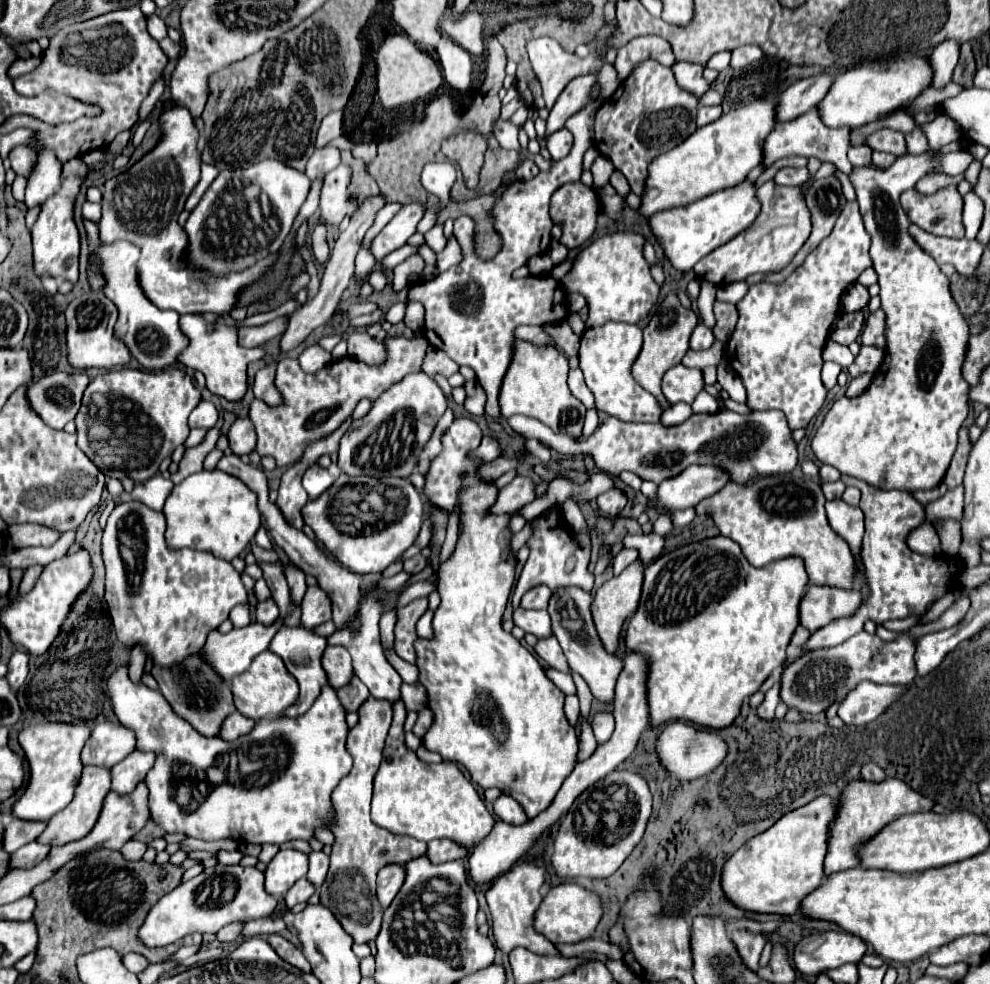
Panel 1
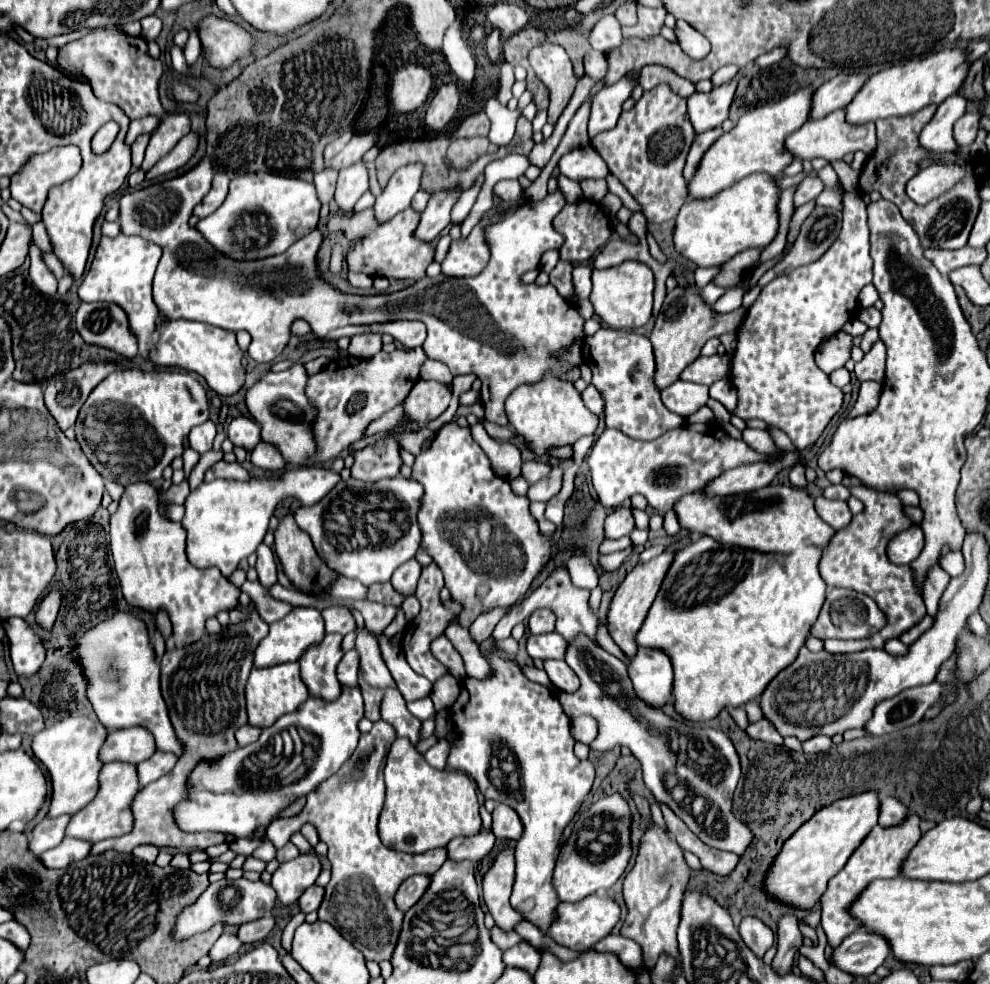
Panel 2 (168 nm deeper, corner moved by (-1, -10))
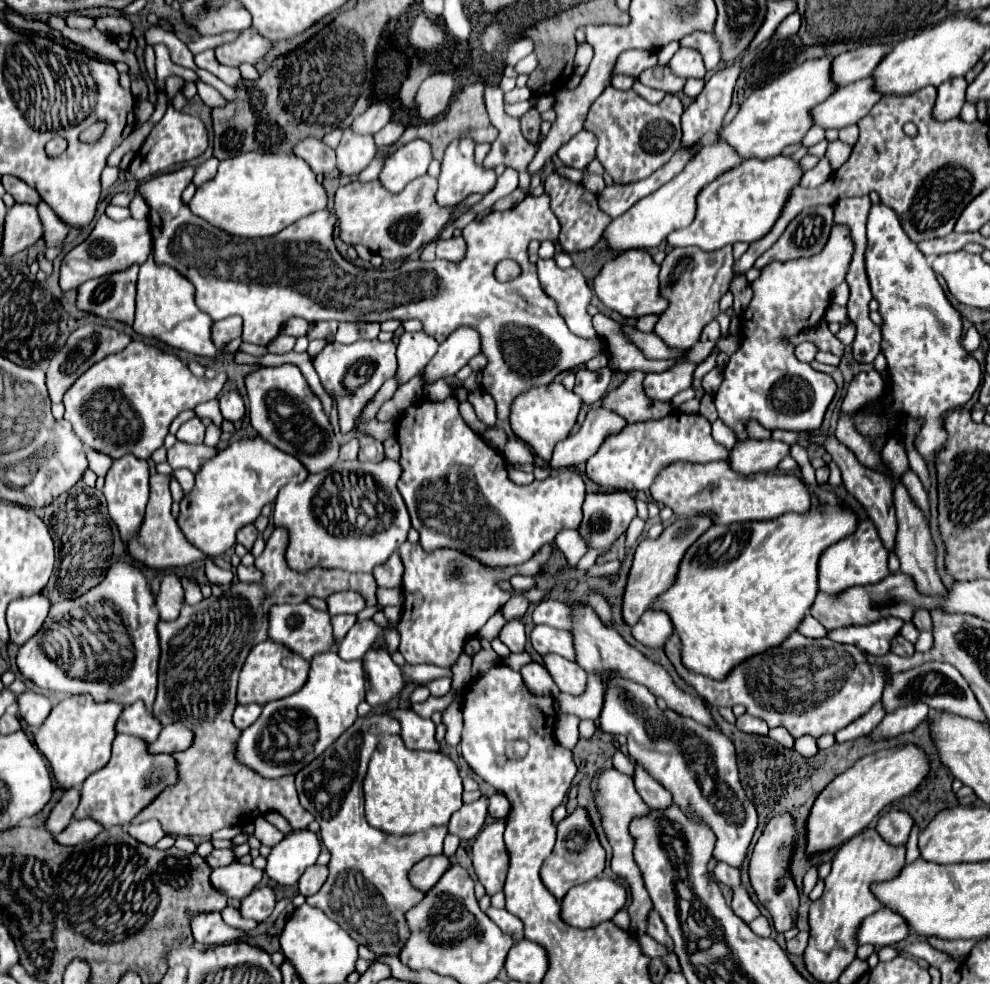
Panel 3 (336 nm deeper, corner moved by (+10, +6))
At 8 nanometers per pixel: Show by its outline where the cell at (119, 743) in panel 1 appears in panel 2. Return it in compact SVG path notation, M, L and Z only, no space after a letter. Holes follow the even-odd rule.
M141 726L111 730L107 734L107 740L103 742L103 748L99 750L99 760L103 760L103 764L107 762L139 764L141 760L147 760L155 750L157 748L153 736Z

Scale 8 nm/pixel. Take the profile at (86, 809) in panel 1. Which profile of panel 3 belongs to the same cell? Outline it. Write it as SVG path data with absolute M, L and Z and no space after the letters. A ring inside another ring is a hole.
M118 734L112 746L110 762L86 778L82 788L80 806L74 818L94 818L104 828L116 824L130 824L142 808L146 808L164 788L176 784L176 758L172 754L150 754L148 742L136 736Z

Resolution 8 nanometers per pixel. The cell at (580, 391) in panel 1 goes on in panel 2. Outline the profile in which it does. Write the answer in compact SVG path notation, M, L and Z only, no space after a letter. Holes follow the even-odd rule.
M587 386L583 392L581 392L581 398L583 398L583 404L593 412L593 414L601 414L603 412L603 400L599 396L599 392L593 388L593 386Z

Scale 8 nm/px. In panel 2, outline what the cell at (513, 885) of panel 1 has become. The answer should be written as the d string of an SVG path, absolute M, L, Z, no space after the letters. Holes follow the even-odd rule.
M505 850L501 852L491 870L483 876L483 900L487 910L491 912L495 926L499 926L505 932L513 932L519 922L523 922L523 914L515 912L509 904L511 888L515 882L515 862L513 852Z

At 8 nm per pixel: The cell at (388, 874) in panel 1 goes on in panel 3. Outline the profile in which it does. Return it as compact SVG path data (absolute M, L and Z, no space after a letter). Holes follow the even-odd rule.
M440 854L440 856L426 856L424 860L420 860L412 870L410 870L410 882L418 888L418 890L428 890L432 888L432 884L436 884L436 880L440 880L440 876L444 876L444 872L452 866L452 858Z

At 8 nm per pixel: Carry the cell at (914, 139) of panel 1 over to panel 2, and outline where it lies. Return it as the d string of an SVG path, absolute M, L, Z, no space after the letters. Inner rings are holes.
M959 94L943 100L931 118L931 122L919 134L919 144L927 152L953 152L957 148L953 140L953 124L963 116L967 100Z

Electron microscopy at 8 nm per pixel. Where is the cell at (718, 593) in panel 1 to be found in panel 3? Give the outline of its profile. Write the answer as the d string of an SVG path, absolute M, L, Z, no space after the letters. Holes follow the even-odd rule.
M820 502L804 514L784 514L776 520L744 522L744 524L714 524L704 532L696 544L686 552L676 584L666 590L652 608L670 614L674 632L682 640L682 664L690 672L712 676L714 680L726 678L726 674L744 658L782 644L790 632L794 632L804 620L806 612L814 604L818 594L818 560L822 552L848 538L858 528L858 516L844 504L832 506Z

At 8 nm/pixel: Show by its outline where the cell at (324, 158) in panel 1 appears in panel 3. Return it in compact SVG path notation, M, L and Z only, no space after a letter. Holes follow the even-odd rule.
M376 102L354 120L352 128L354 132L360 132L360 134L374 134L382 130L390 120L392 120L392 108L386 102Z

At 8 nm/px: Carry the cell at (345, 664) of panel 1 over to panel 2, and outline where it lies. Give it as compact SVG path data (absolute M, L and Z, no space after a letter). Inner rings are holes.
M355 650L343 654L343 660L337 664L337 680L347 686L357 684L357 670L359 670L359 656Z

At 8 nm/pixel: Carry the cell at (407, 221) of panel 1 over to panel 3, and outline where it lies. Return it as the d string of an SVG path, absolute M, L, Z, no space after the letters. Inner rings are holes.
M470 138L454 140L446 148L436 192L440 206L456 206L470 194L486 194L496 186L494 170L484 170L476 164L474 148L476 142Z

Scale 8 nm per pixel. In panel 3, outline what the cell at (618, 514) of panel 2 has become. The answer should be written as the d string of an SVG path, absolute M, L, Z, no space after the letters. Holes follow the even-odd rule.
M592 492L586 494L582 512L584 518L580 522L578 532L588 544L588 548L608 548L618 540L620 534L628 530L628 524L636 516L636 502L628 492Z

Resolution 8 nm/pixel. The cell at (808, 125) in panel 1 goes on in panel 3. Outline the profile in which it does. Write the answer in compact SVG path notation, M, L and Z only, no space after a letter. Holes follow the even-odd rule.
M864 78L860 82L842 86L824 104L818 104L812 110L812 116L816 126L822 126L826 130L828 128L840 130L864 118L882 96L884 96L882 92L874 90L874 80Z

